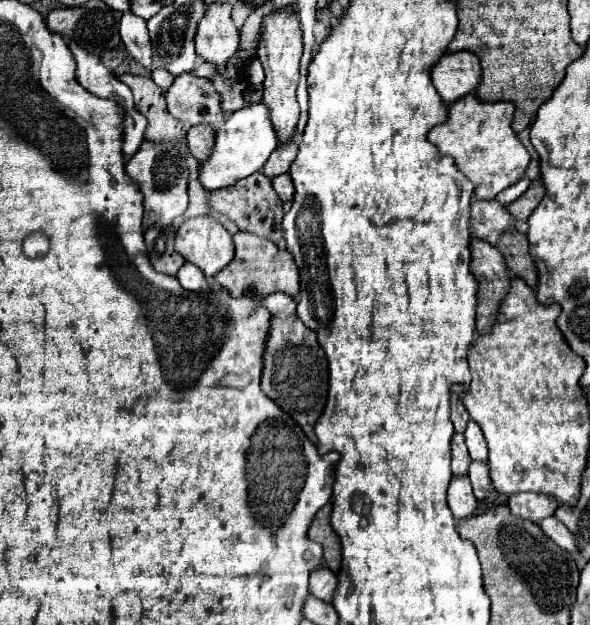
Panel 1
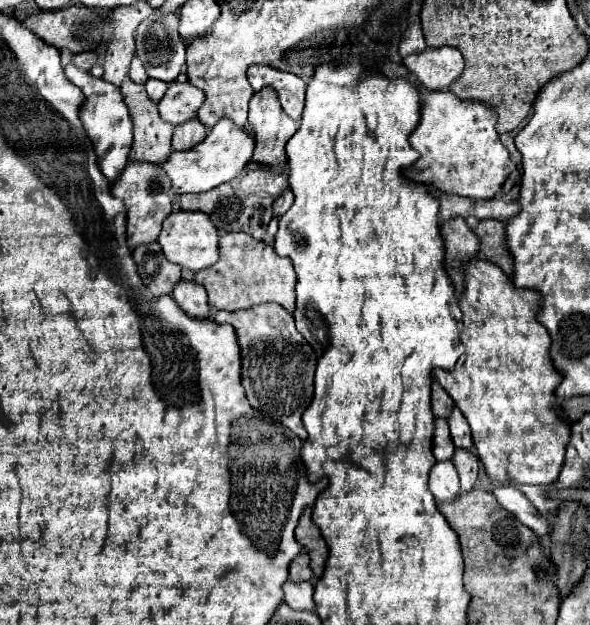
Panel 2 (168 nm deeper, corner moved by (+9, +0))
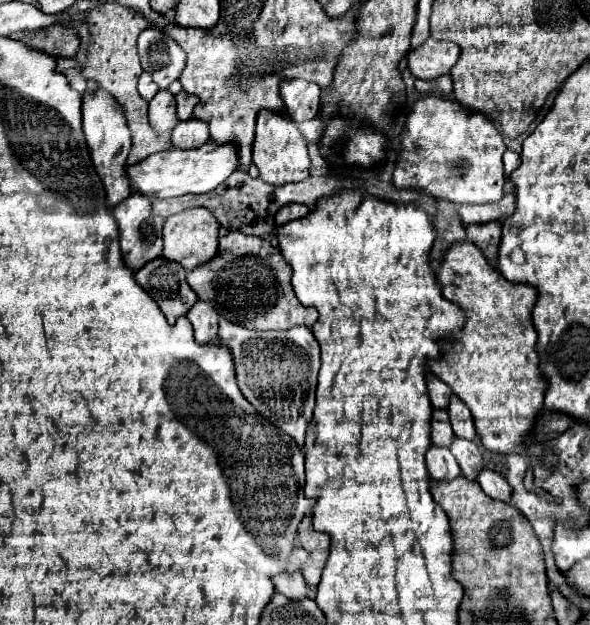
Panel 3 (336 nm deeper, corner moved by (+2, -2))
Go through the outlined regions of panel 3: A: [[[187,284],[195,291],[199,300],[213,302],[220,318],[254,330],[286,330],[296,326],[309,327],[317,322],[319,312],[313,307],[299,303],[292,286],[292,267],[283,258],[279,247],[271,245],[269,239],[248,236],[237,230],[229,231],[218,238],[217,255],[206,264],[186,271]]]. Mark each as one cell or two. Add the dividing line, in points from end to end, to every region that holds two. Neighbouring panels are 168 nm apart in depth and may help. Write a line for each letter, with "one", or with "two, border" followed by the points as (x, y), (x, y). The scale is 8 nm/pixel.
A: one

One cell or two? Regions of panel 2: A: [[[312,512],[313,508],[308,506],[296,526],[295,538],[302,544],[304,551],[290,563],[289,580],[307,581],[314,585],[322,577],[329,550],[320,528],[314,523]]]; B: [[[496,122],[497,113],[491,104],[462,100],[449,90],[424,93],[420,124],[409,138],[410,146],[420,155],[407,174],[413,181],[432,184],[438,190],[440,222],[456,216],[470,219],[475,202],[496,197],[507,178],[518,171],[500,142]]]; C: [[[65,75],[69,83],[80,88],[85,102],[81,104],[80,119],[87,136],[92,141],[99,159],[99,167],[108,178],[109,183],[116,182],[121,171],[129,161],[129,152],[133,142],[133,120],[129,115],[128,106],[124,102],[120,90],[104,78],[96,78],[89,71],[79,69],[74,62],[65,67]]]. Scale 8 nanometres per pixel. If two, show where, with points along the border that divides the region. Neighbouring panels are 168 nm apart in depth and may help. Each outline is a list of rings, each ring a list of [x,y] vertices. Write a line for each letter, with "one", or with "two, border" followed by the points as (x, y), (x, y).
A: two, border (304, 551), (309, 556), (309, 565), (315, 580)
B: two, border (438, 192), (443, 191), (467, 196), (474, 202)
C: one

